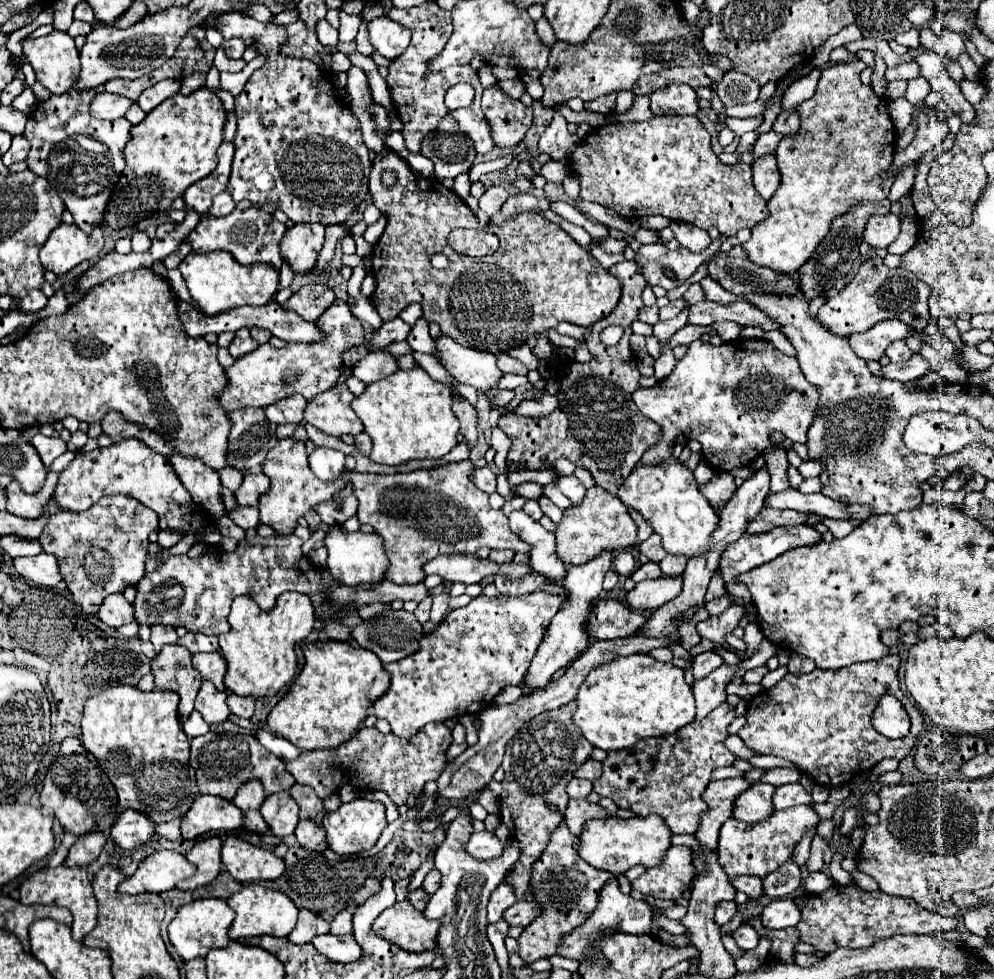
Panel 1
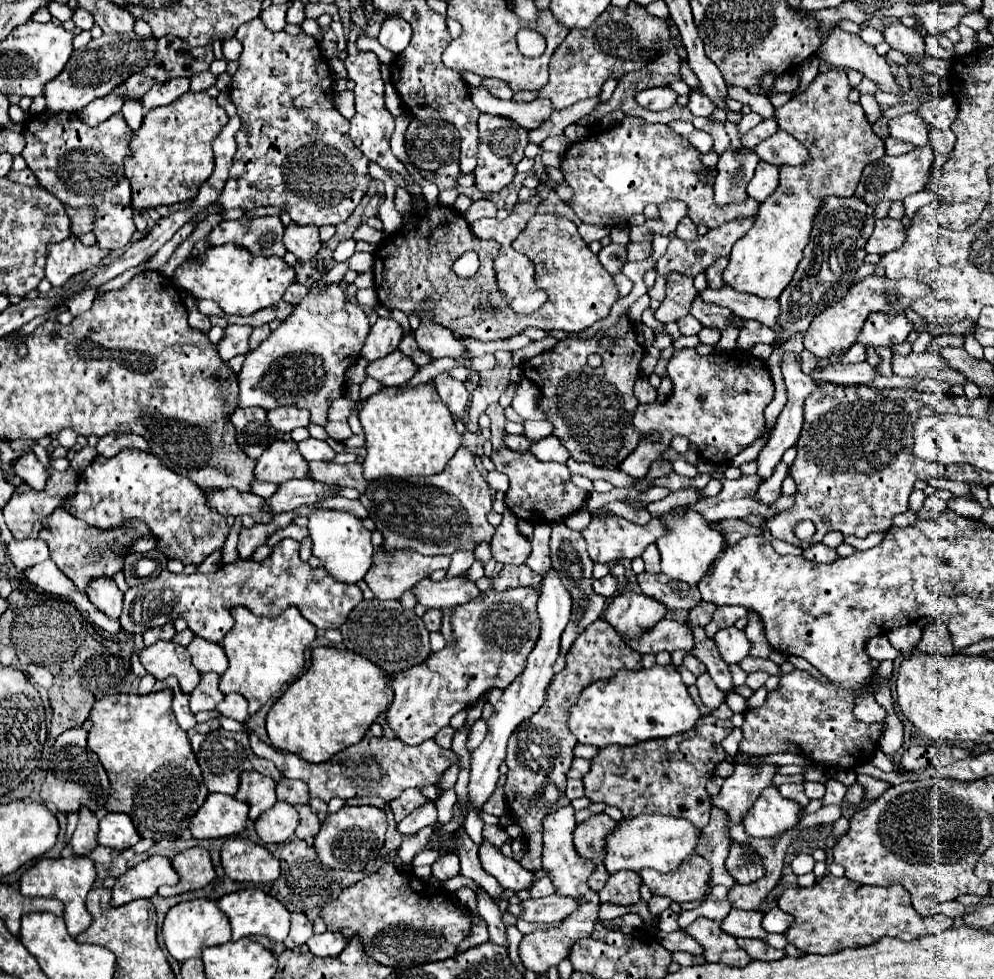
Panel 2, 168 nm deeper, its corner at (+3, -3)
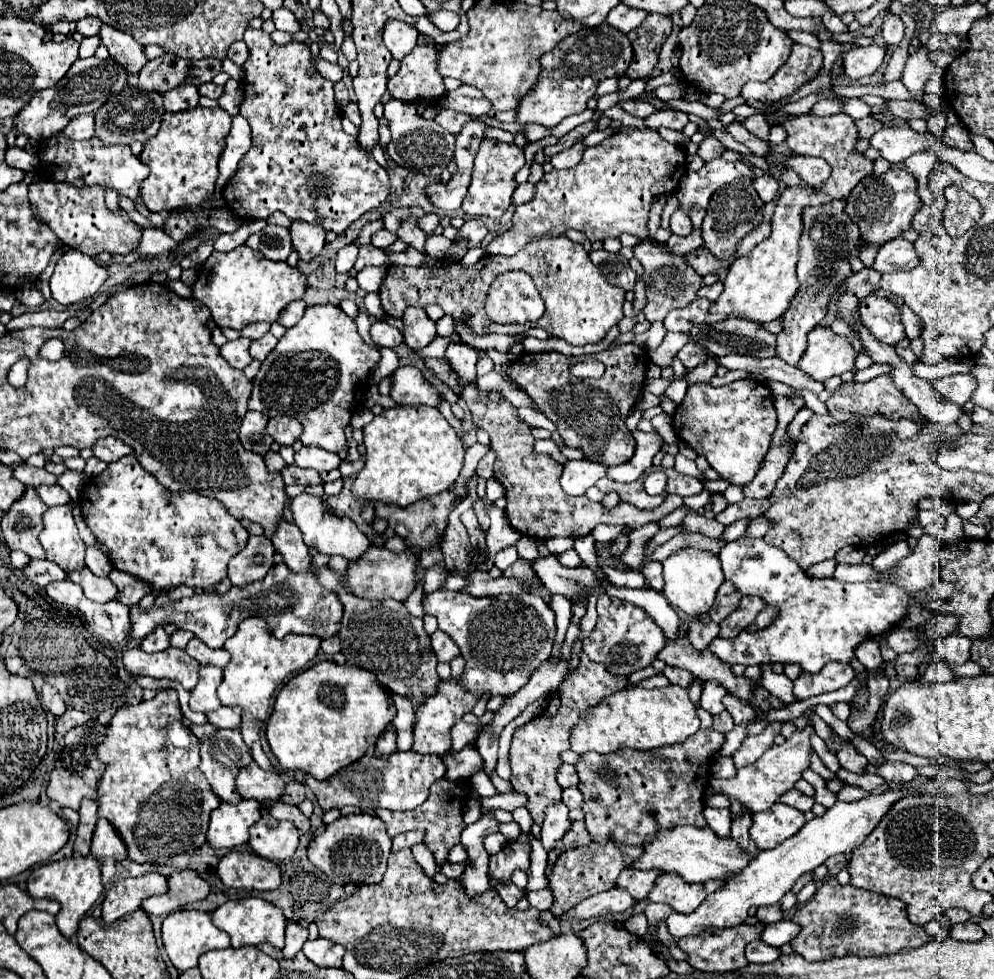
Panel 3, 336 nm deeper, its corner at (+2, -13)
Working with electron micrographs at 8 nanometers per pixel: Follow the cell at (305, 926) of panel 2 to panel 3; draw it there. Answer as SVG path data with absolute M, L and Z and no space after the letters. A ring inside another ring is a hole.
M289 923L287 929L285 929L285 947L283 947L283 955L285 957L295 957L303 943L307 941L307 929L301 927L299 923Z

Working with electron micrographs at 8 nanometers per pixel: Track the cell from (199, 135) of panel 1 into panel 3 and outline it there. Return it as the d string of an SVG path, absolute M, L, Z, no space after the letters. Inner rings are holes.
M197 107L193 111L185 111L185 113L167 113L163 123L161 123L161 131L145 145L143 153L141 153L141 161L151 169L149 177L141 183L141 199L147 205L149 211L175 211L175 209L195 209L201 205L201 199L209 199L209 195L213 195L215 191L215 181L217 181L217 163L219 157L225 149L225 137L231 129L231 115L225 113L221 107Z

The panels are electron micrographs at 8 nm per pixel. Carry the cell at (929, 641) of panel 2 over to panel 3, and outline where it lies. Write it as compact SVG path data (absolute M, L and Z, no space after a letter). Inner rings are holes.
M949 635L941 641L935 643L935 655L947 663L955 663L961 665L969 659L969 649L971 649L971 639L967 639L965 635Z

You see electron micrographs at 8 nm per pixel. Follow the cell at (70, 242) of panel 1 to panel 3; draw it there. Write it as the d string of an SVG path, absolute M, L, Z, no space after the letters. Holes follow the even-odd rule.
M67 249L51 275L51 297L61 305L79 305L91 299L101 289L105 279L107 279L107 269L99 267L93 257L75 249Z

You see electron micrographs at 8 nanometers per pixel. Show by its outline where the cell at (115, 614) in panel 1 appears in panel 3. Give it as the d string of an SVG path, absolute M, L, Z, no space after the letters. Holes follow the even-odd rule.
M83 567L79 571L71 571L71 581L81 585L85 595L93 601L109 601L109 599L115 599L117 595L117 587L107 579L107 577L97 577L89 571L89 567Z

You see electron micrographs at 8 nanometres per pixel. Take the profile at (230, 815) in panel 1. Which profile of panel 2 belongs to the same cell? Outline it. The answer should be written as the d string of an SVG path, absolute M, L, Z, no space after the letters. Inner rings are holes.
M212 793L190 819L188 829L196 839L216 839L242 833L248 821L248 805L230 795Z

